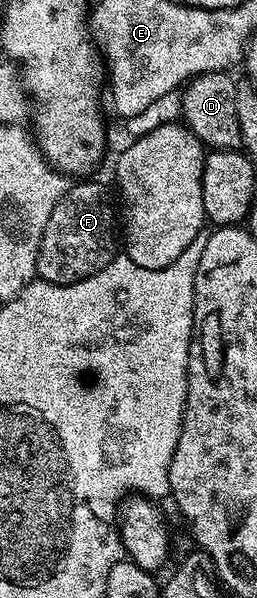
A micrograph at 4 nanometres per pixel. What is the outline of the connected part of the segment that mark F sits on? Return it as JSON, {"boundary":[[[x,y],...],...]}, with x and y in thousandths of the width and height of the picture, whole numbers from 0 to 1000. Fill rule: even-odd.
{"boundary":[[[342,303],[268,311],[226,343],[210,343],[210,356],[179,370],[179,390],[163,390],[140,458],[210,477],[253,480],[319,470],[381,457],[381,450],[412,450],[459,430],[459,346],[440,321],[389,306],[327,304]]]}

